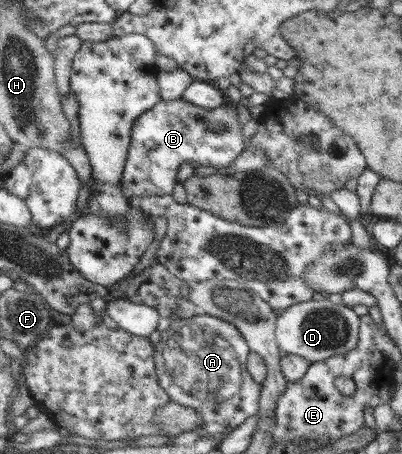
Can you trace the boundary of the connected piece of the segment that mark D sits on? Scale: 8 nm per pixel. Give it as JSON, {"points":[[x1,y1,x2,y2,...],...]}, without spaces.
{"points":[[328,299,307,300,289,306,276,320,276,342,280,350,287,354,297,354,310,363,324,362,327,358,345,354,358,345,360,335,360,316,342,304,332,304]]}

